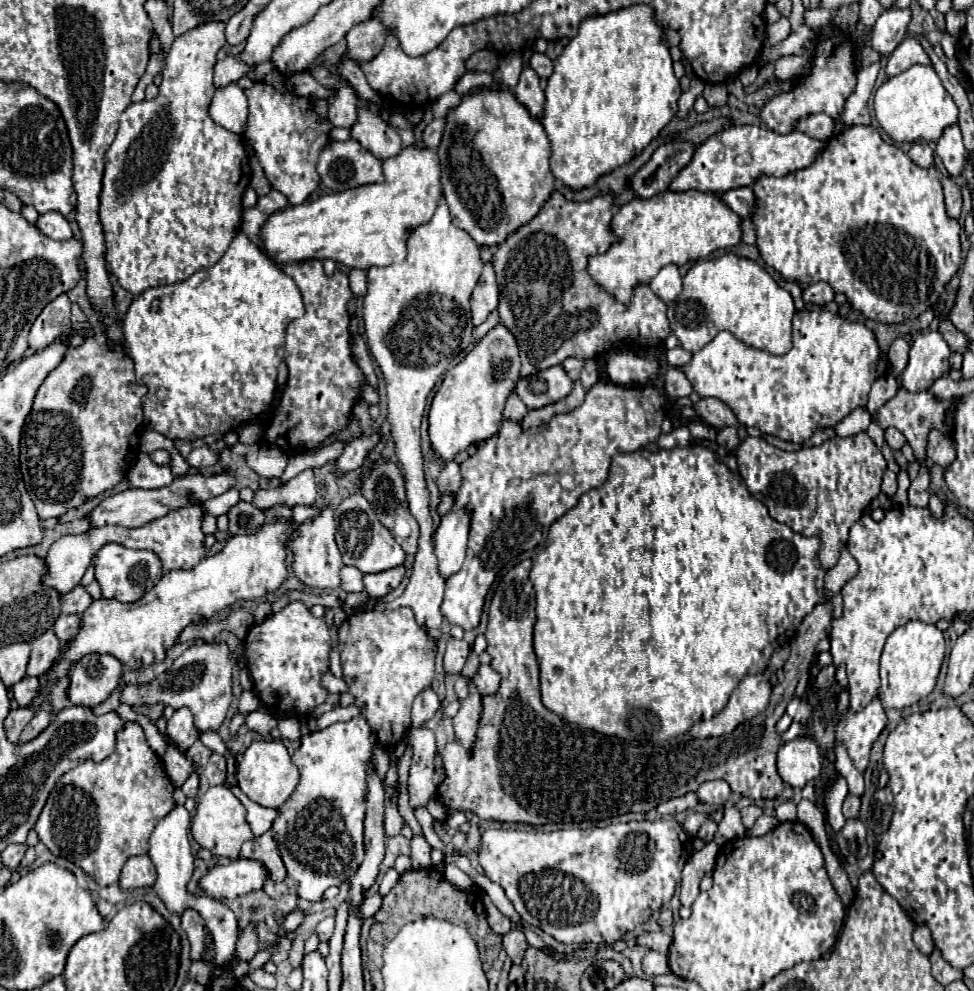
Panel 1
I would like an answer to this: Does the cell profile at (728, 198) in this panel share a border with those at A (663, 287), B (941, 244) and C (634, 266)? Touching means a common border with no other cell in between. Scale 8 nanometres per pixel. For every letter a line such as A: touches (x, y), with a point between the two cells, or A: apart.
A: apart
B: touches (755, 200)
C: touches (728, 207)

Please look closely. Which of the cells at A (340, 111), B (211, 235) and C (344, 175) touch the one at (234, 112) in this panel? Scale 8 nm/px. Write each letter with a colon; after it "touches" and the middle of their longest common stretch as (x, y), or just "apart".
A: apart
B: touches (215, 121)
C: apart

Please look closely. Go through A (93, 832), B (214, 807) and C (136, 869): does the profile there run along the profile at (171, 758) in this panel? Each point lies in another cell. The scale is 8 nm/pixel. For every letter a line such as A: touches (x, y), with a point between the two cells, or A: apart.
A: touches (166, 772)
B: apart
C: apart

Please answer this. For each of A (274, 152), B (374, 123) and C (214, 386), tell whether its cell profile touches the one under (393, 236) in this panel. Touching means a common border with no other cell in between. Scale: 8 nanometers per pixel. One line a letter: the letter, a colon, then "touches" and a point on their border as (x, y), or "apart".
A: touches (299, 203)
B: touches (393, 156)
C: touches (269, 258)

